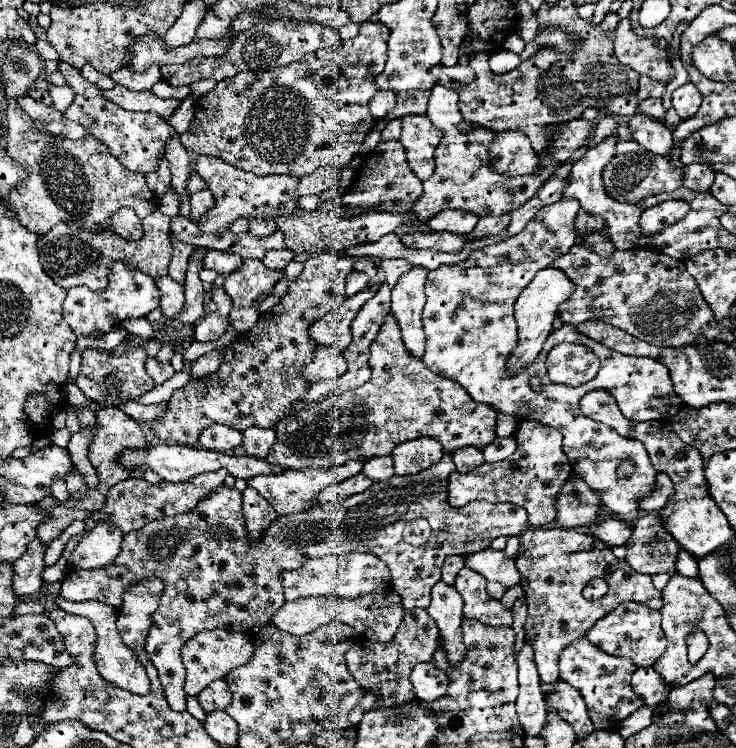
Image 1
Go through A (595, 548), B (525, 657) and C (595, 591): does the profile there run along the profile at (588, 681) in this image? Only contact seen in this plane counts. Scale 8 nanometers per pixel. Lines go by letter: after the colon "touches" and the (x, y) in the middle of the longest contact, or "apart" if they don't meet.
A: touches (562, 651)
B: apart
C: apart

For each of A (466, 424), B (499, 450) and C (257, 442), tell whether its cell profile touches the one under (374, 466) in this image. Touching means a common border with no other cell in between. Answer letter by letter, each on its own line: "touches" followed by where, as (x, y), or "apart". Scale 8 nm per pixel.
A: touches (375, 456)
B: apart
C: apart

